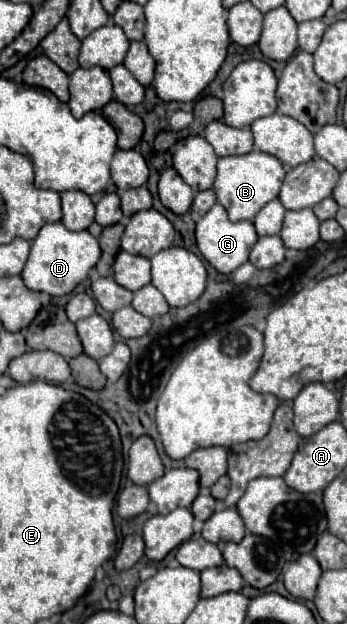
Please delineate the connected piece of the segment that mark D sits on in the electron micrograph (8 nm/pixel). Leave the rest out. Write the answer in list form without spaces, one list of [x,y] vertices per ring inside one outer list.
[[[45,223],[39,235],[31,241],[31,253],[21,271],[21,277],[25,287],[31,291],[43,291],[53,297],[67,295],[87,277],[99,257],[99,243],[89,231],[69,231],[63,227],[63,223]]]

